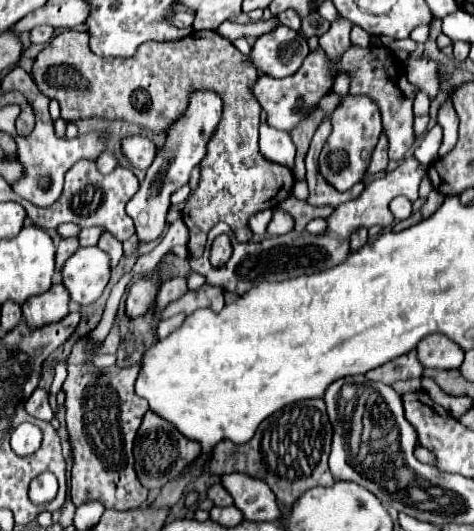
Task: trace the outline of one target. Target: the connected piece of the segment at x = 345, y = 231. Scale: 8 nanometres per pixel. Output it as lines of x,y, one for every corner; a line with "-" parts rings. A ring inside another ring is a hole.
406,158
396,170
386,172
386,176
372,180
364,192
356,198
350,200
342,206
338,206
332,216
326,218
326,230
322,234
310,234
310,232
288,232
284,236
272,236
272,238
264,238
260,242
238,242
232,234
232,230
228,228
228,224
216,224
210,234
208,234
208,244
206,244
206,252
202,258
190,258
190,266
194,272
206,276
208,284
214,286
224,286
228,292
234,292
238,296
242,296
244,292
248,292
254,282
282,282
288,278
296,278
296,276
304,276
304,274
314,274
320,270
328,270
338,266
340,262
346,260
346,256
350,254
350,236
352,232
356,232
358,228
370,228
374,224
378,226
392,226
394,216
388,208
390,200
396,196
406,196
408,200
416,200
418,198
418,184
420,180
426,176
426,166
422,166
416,158
-
220,234
226,234
230,238
232,244
232,256
226,264
222,266
212,266
210,264
210,246
212,240

